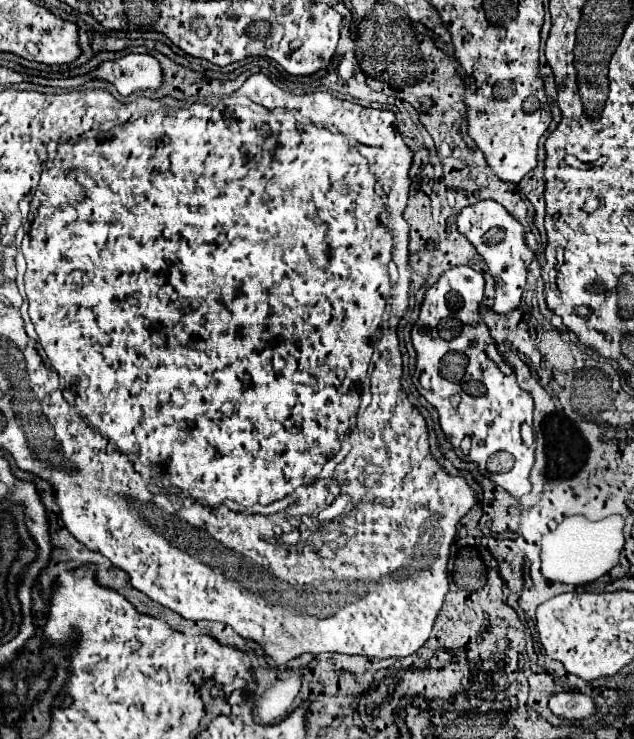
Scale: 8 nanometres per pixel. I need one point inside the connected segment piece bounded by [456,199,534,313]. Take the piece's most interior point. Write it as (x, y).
(499, 238)

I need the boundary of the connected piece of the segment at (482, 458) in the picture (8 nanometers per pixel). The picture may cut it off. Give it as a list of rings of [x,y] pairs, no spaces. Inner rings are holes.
[[[466,265],[448,269],[438,279],[438,283],[428,289],[420,307],[420,317],[412,329],[412,345],[418,355],[416,387],[420,395],[438,409],[442,431],[450,437],[454,449],[468,433],[472,437],[468,461],[476,461],[482,475],[490,477],[490,481],[494,481],[498,487],[504,487],[510,495],[520,499],[522,495],[530,493],[532,485],[528,477],[534,465],[534,447],[528,447],[522,441],[520,425],[532,421],[534,401],[528,391],[518,387],[514,373],[502,373],[500,367],[486,355],[486,347],[494,345],[494,339],[490,337],[490,331],[478,313],[482,297],[484,277]],[[472,379],[486,385],[486,395],[466,395],[462,385]],[[450,431],[454,435],[450,435]],[[496,451],[508,451],[514,455],[516,463],[510,473],[487,473],[487,459]]]

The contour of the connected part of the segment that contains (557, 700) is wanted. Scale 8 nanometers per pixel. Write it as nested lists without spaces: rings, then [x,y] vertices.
[[[566,691],[566,693],[556,693],[548,701],[550,711],[566,721],[584,721],[590,719],[598,713],[598,705],[590,695],[584,695],[580,691]]]

